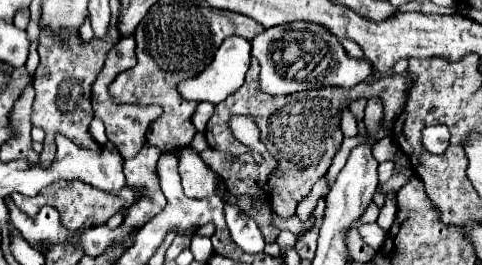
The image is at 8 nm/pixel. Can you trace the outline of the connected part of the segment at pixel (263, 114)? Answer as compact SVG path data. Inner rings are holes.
M255 57L251 59L245 83L229 95L223 103L215 107L213 117L207 123L205 137L211 149L229 153L229 155L241 155L245 153L245 145L231 133L229 129L229 119L235 115L249 117L257 123L261 131L261 143L269 149L269 153L275 157L277 167L269 177L269 187L271 187L271 203L273 211L281 219L291 219L295 215L297 203L309 195L313 183L317 183L327 169L331 167L331 161L335 157L335 151L339 151L343 133L341 133L341 115L343 109L351 105L357 97L379 97L383 103L383 127L391 129L397 115L403 109L403 87L405 87L405 75L391 75L385 79L379 79L375 83L361 83L359 87L351 91L341 91L335 87L323 87L323 89L313 89L313 91L303 91L303 93L293 93L285 97L269 97L259 91L259 63L255 63Z

